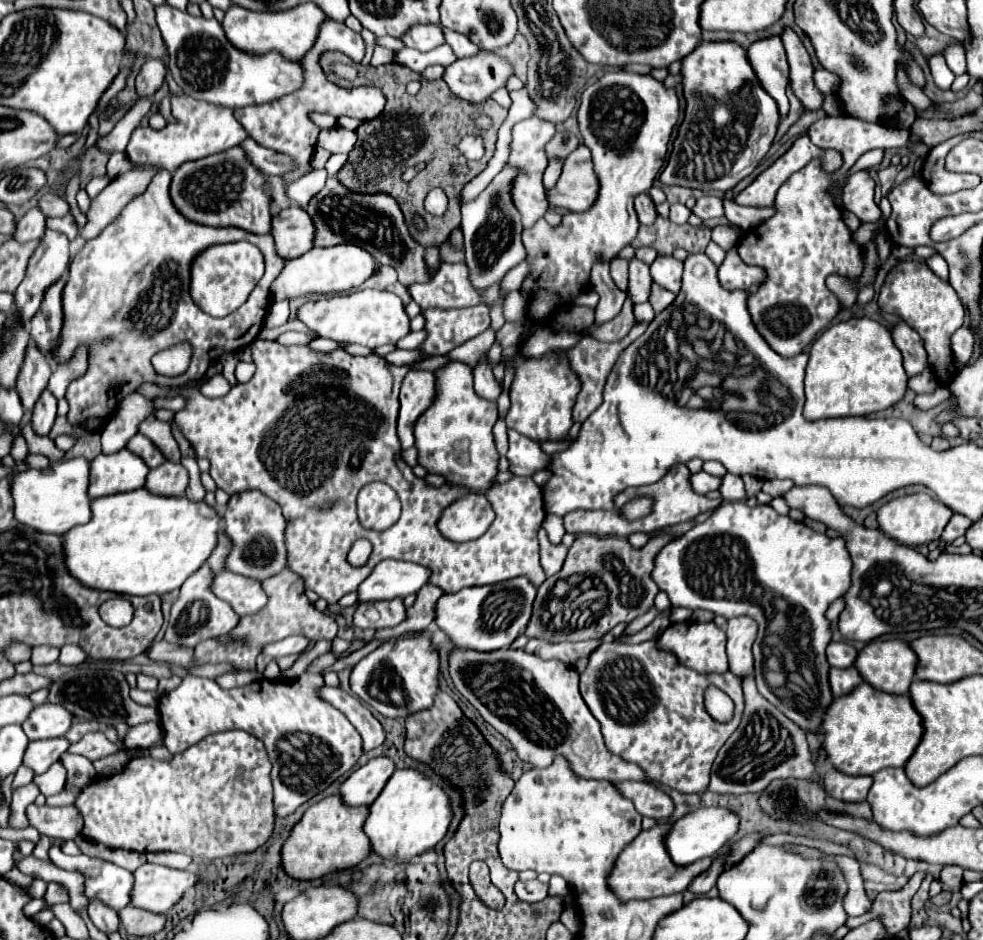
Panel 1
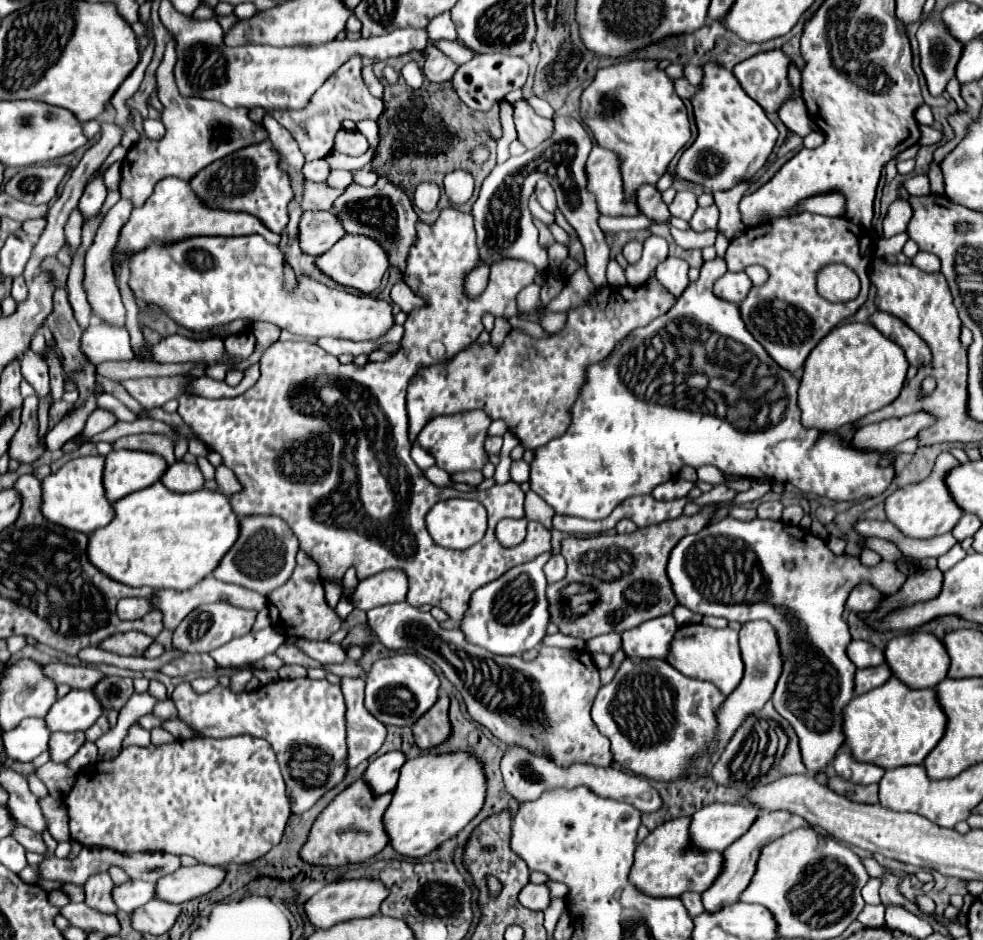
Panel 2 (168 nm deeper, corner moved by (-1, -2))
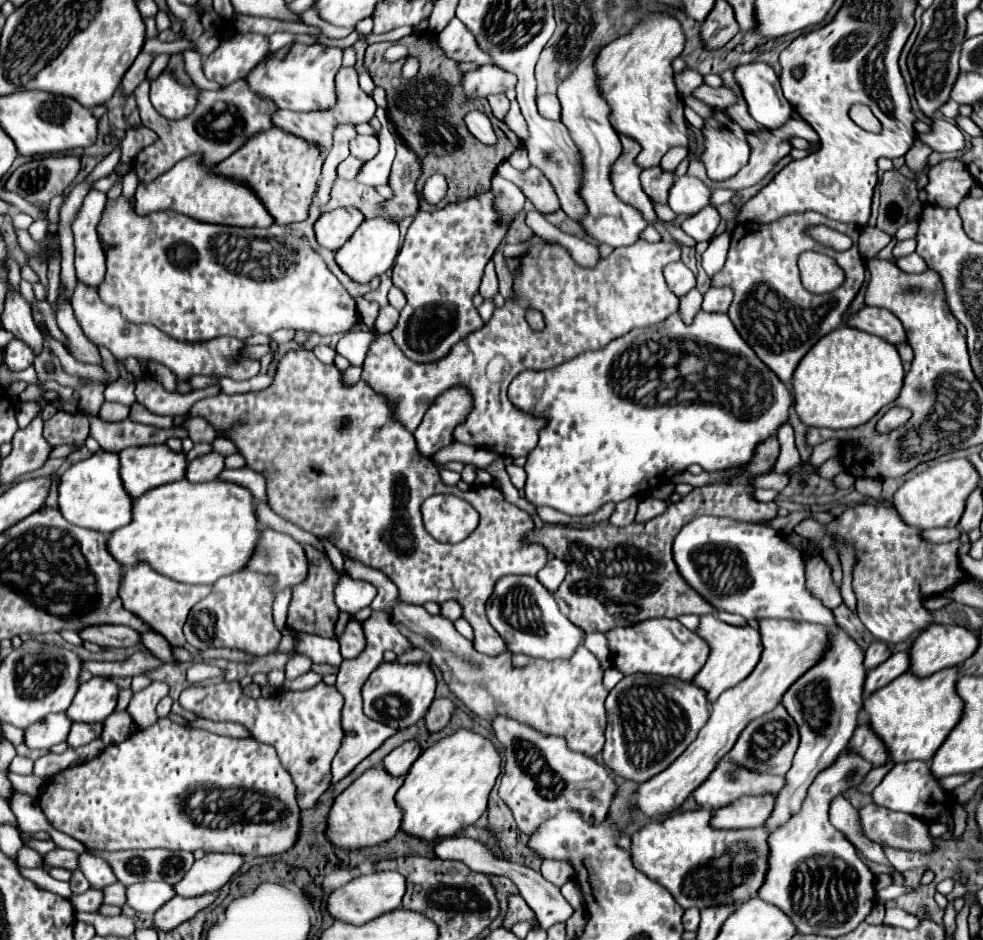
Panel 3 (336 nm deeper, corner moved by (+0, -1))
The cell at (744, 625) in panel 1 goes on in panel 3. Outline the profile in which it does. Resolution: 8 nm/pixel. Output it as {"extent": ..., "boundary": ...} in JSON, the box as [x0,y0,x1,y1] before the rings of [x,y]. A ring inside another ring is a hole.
{"extent":[637,620,827,816],"boundary":[[[759,620],[759,634],[761,634],[763,652],[753,672],[735,688],[723,692],[711,704],[711,716],[707,724],[701,728],[695,742],[663,774],[657,774],[655,778],[639,786],[637,802],[639,802],[639,810],[645,816],[665,814],[681,806],[683,800],[709,778],[709,774],[717,768],[719,760],[733,748],[741,730],[751,720],[771,712],[781,702],[781,696],[785,694],[787,686],[791,686],[791,682],[795,682],[795,678],[799,678],[803,670],[809,670],[811,664],[815,664],[823,654],[823,650],[827,648],[825,628],[809,622]]]}

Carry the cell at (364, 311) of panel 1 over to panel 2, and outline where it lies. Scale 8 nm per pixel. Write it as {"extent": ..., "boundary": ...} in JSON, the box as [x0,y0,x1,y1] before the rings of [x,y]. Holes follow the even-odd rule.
{"extent":[130,235,394,341],"boundary":[[[244,235],[244,237],[188,237],[180,243],[156,243],[140,253],[130,257],[130,289],[146,305],[154,305],[176,325],[192,333],[208,333],[214,327],[228,325],[236,319],[248,319],[252,323],[266,321],[280,329],[286,329],[294,335],[320,339],[336,337],[350,341],[368,341],[382,337],[392,325],[394,315],[388,301],[374,297],[364,297],[360,291],[330,289],[314,279],[302,277],[296,289],[288,291],[284,287],[284,251],[278,245],[268,243],[262,235]]]}

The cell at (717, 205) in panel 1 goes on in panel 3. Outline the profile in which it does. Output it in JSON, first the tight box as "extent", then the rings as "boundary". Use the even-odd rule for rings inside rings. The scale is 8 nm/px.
{"extent":[681,206,721,242],"boundary":[[[705,206],[699,214],[689,216],[687,220],[683,220],[681,228],[683,228],[689,236],[693,236],[697,242],[701,242],[701,240],[709,240],[709,238],[713,236],[715,228],[719,226],[719,220],[721,220],[721,218],[719,218],[717,208]]]}

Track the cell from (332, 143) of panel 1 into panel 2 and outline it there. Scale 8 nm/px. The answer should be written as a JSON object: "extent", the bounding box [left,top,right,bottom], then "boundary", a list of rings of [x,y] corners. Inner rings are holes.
{"extent":[334,131,368,155],"boundary":[[[338,131],[334,151],[344,155],[364,155],[368,151],[368,141],[360,131]]]}

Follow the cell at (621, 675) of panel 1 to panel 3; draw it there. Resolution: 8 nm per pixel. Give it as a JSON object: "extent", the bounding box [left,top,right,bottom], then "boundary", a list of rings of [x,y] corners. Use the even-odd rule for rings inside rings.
{"extent":[603,674,709,782],"boundary":[[[629,674],[607,696],[603,762],[619,776],[647,782],[663,772],[697,738],[709,718],[707,692],[693,682],[657,674]]]}

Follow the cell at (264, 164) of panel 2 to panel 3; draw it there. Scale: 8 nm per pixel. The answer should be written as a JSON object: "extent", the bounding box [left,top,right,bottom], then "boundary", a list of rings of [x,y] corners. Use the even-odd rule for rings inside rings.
{"extent":[213,126,323,226],"boundary":[[[273,126],[245,142],[235,154],[219,162],[213,168],[213,172],[223,178],[245,182],[263,202],[263,206],[275,218],[275,222],[285,226],[307,218],[307,210],[313,200],[321,166],[323,166],[321,150],[315,150],[315,146],[309,146],[309,142],[303,142],[301,138],[295,138],[293,134],[287,134]]]}

